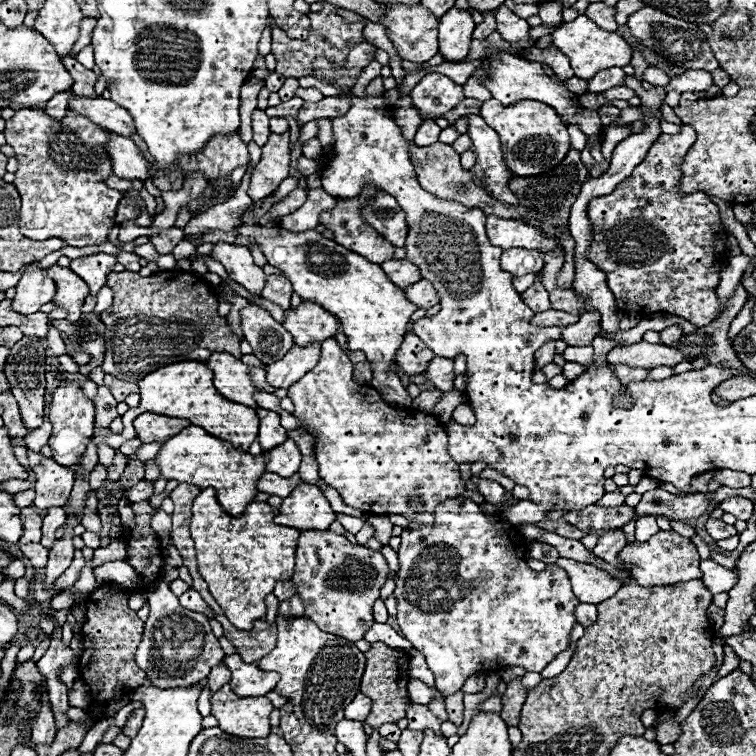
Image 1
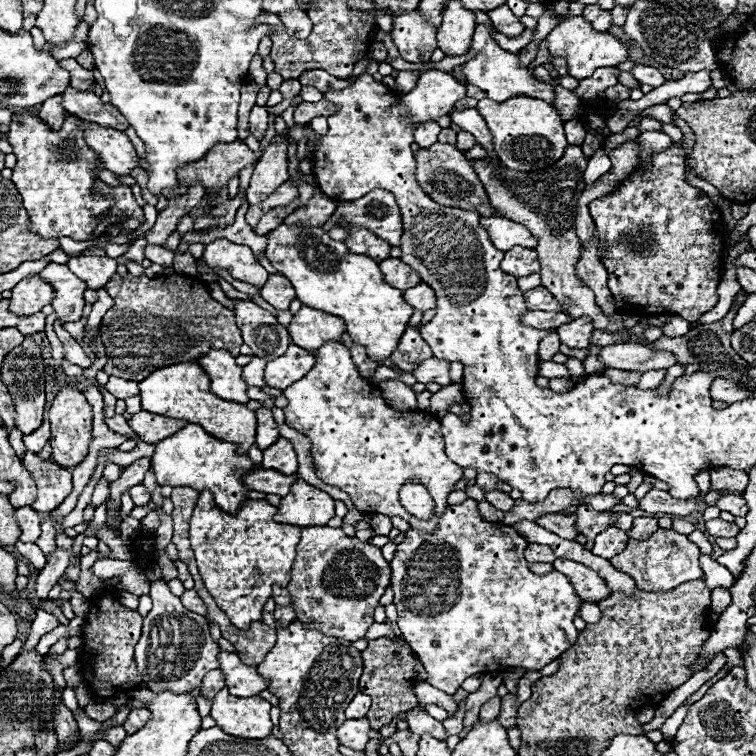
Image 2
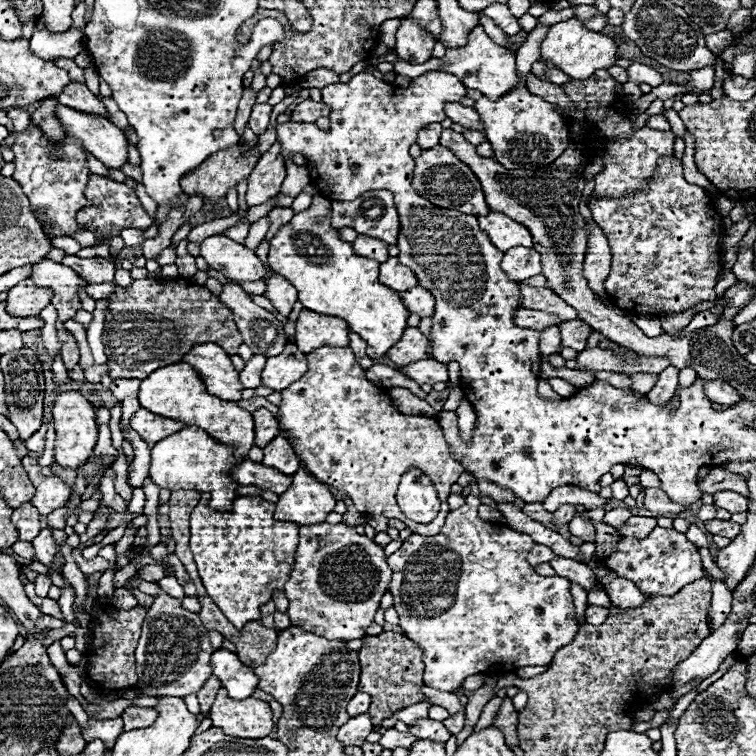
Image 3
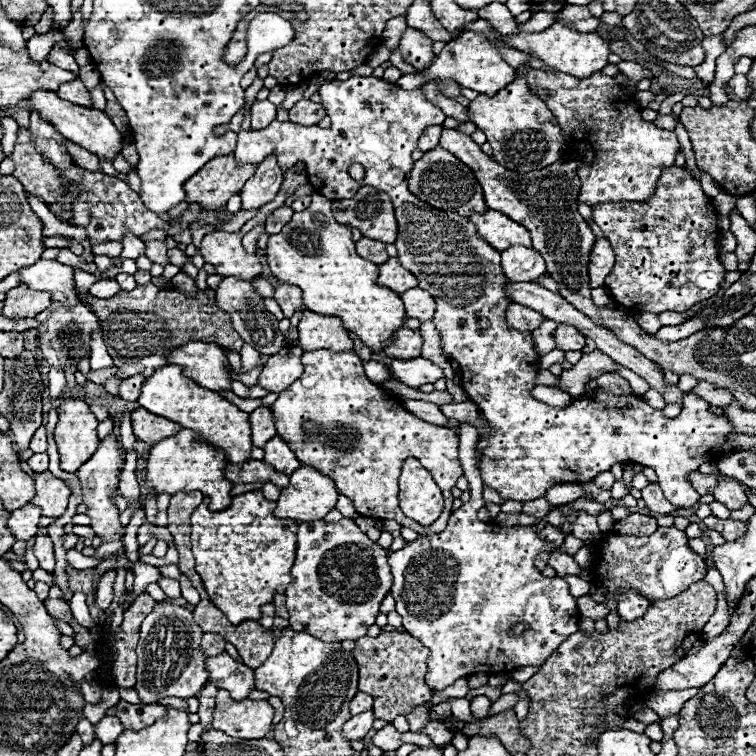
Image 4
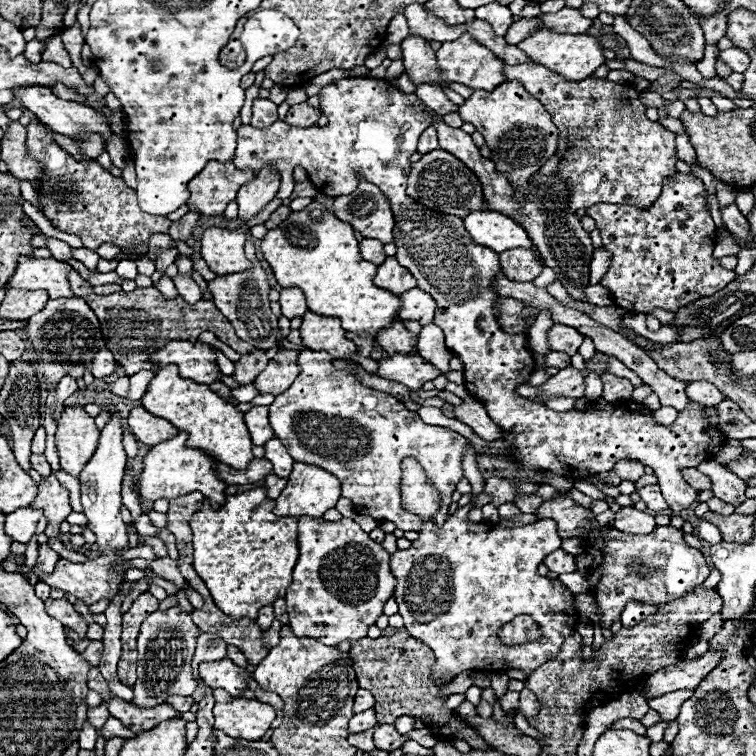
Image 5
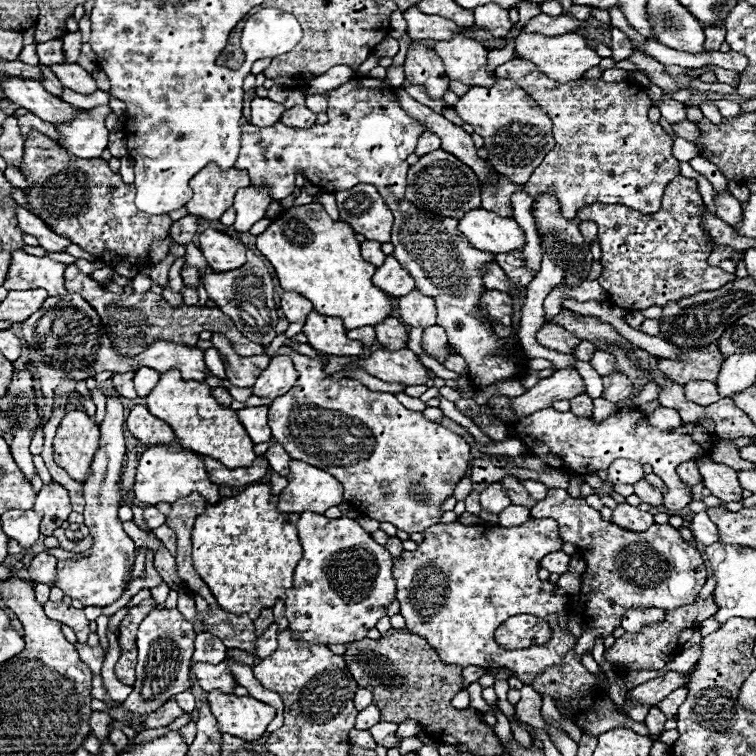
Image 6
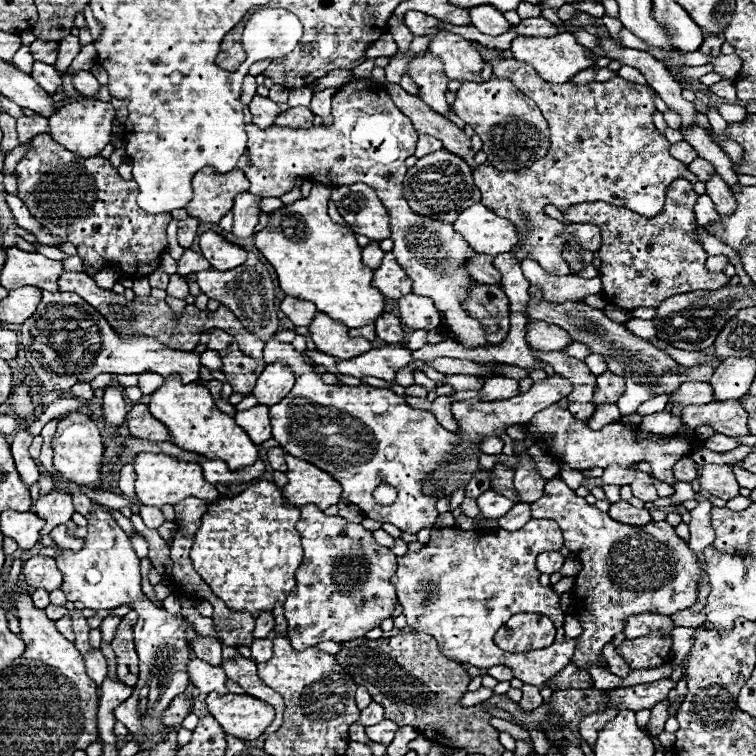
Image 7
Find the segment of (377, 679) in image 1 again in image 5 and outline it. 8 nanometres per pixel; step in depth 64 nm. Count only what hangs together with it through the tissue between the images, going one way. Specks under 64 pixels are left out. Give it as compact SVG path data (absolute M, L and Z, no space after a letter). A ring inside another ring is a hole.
M398 630L392 636L380 636L376 640L364 638L356 640L350 650L350 660L356 672L356 680L360 688L366 688L376 698L376 718L384 724L394 724L400 716L414 716L420 718L428 728L436 730L436 736L442 740L466 740L474 750L490 750L490 744L478 734L474 726L470 726L466 720L462 720L454 710L446 708L446 696L438 696L450 682L438 686L430 670L434 666L434 654L432 650L412 638L406 630Z

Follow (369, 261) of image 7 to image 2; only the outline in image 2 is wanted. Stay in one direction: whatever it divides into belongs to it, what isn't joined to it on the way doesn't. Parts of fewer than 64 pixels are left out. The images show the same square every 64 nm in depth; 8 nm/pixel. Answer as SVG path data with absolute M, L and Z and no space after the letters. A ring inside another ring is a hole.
M346 226L350 230L350 238L346 240L346 246L350 248L350 252L354 254L364 254L376 262L382 262L386 258L390 258L390 244L378 236L374 236L370 230L364 228L354 228L354 226Z

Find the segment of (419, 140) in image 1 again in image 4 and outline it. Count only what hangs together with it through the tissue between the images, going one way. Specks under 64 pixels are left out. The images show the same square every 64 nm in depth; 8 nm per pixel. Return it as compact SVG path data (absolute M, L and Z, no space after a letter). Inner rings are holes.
M428 126L428 128L424 130L424 134L420 136L418 148L420 148L422 152L428 152L428 150L436 148L436 146L438 146L438 140L440 140L440 132L442 132L442 126Z

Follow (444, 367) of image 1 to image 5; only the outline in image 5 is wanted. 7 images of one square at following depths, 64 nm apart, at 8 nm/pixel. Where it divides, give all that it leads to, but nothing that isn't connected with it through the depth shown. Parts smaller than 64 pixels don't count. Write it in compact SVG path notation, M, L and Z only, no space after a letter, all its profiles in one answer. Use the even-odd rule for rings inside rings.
M392 354L378 362L378 376L384 380L400 382L412 390L420 390L424 382L434 380L440 372L418 354Z

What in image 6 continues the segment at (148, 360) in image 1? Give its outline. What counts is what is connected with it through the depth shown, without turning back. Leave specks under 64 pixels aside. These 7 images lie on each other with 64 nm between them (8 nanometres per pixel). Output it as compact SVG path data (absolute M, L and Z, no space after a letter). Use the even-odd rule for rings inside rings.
M76 266L66 268L66 272L64 272L64 288L68 292L80 294L100 314L102 322L108 328L108 336L112 336L112 338L128 338L128 340L114 340L114 344L118 348L122 348L122 352L126 352L126 354L136 354L144 344L150 344L152 340L168 340L168 342L176 342L176 344L184 344L188 348L194 348L196 342L198 342L200 332L204 332L204 330L226 334L240 356L256 356L256 354L266 352L266 348L262 344L254 344L246 336L242 336L238 332L236 324L232 322L232 318L224 316L224 312L220 312L220 308L186 306L186 304L182 304L178 308L172 308L162 296L158 296L154 292L146 292L146 294L138 294L138 292L134 292L134 294L124 294L124 292L114 294L114 292L104 290L90 276L82 274Z

